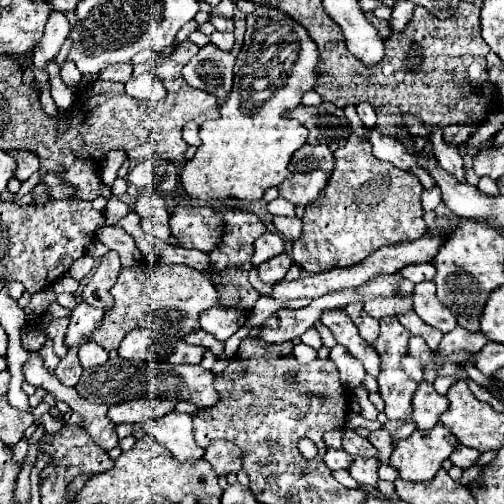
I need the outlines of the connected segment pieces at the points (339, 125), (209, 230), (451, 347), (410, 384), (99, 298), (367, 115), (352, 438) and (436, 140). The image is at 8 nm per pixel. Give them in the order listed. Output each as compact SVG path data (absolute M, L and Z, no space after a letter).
M322 102L318 106L300 104L288 112L288 118L294 118L308 128L308 144L326 144L330 150L344 146L344 140L352 134L352 126L342 108L332 102Z
M178 206L174 208L170 216L170 228L172 234L180 240L182 248L196 248L204 254L210 254L214 248L218 248L218 238L224 234L224 218L218 210L210 206Z
M454 328L452 332L444 334L440 346L438 346L438 354L424 366L424 380L428 384L434 384L434 380L438 378L438 368L444 362L450 364L460 364L464 362L464 354L476 354L482 350L482 346L488 342L488 338L482 332L464 332L464 328Z
M388 316L380 320L380 336L372 346L380 356L380 374L376 382L378 382L378 392L386 402L384 412L390 420L412 420L412 392L418 388L418 382L406 376L400 362L402 356L408 354L408 340L410 340L410 332L398 322L396 316Z
M108 252L106 256L102 256L102 260L100 260L96 272L94 272L94 276L84 286L82 300L86 304L94 306L94 308L112 310L114 298L110 294L110 288L116 284L120 270L122 270L122 266L120 266L118 252Z
M368 102L358 104L356 106L356 112L358 112L358 118L362 120L364 126L368 126L368 128L374 128L376 126L376 112L374 112L374 108Z
M348 430L342 438L342 448L350 456L377 457L377 450L372 446L367 438L358 436L354 430Z
M434 128L428 132L428 140L432 144L432 150L434 150L434 156L438 160L438 164L450 172L452 176L456 176L458 180L466 180L466 172L464 172L464 166L462 166L462 158L458 154L458 146L456 144L448 144L444 142L442 138L442 128Z

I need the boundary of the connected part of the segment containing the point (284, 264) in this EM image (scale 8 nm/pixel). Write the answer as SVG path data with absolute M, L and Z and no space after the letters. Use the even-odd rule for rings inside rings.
M278 254L258 266L258 276L260 276L260 280L264 280L268 284L276 284L284 278L290 264L292 264L292 260L288 254Z

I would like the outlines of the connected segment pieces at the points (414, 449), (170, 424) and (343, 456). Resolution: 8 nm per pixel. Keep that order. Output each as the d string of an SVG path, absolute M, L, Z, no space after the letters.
M438 422L430 430L414 430L408 438L394 444L390 466L398 470L402 480L428 482L442 468L442 462L452 454L458 440Z
M170 412L160 420L150 420L144 424L148 434L152 434L176 460L198 460L204 456L204 448L200 448L194 440L192 416Z
M328 448L324 454L324 462L330 470L338 470L338 468L348 468L348 464L352 462L352 458L344 452L344 450L334 450Z

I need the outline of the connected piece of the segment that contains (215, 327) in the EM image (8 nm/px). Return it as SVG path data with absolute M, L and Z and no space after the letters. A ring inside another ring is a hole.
M218 304L200 314L202 330L210 332L220 342L226 342L236 330L240 330L246 324L246 320L248 320L248 314L244 310L218 306Z

